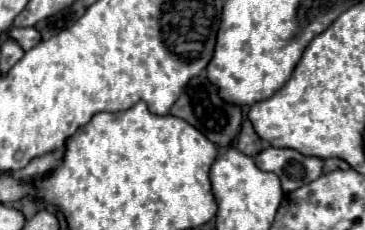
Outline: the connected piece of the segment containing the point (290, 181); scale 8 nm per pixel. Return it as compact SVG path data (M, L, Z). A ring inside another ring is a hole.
M265 147L257 157L255 163L263 171L271 171L279 177L283 193L291 193L321 175L323 159L305 157L295 149L277 149Z

